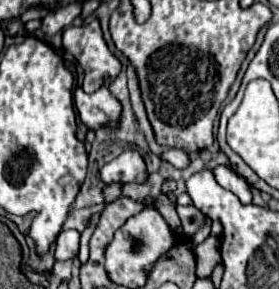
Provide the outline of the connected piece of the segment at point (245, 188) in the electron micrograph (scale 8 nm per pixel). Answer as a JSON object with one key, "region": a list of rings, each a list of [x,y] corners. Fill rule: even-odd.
{"region":[[[217,166],[217,168],[213,170],[213,174],[215,174],[217,182],[219,182],[223,188],[231,190],[243,204],[251,204],[251,188],[249,188],[249,184],[247,184],[241,176],[237,176],[231,168],[227,168],[227,166]]]}

